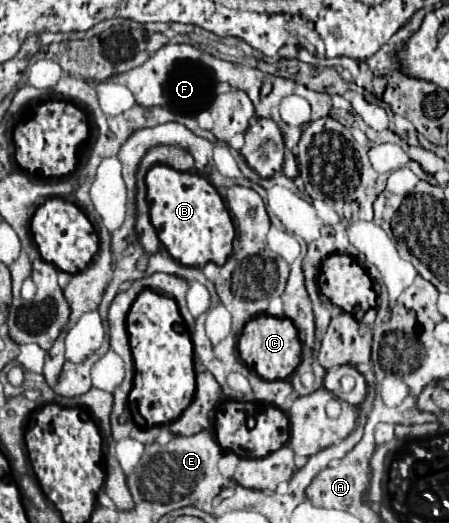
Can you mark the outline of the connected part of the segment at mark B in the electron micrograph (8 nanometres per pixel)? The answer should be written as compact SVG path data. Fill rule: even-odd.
M155 165L149 169L145 185L151 223L159 233L161 245L175 261L189 267L205 267L207 263L221 265L227 261L233 251L235 227L221 195L205 177ZM219 249L223 249L223 253Z

